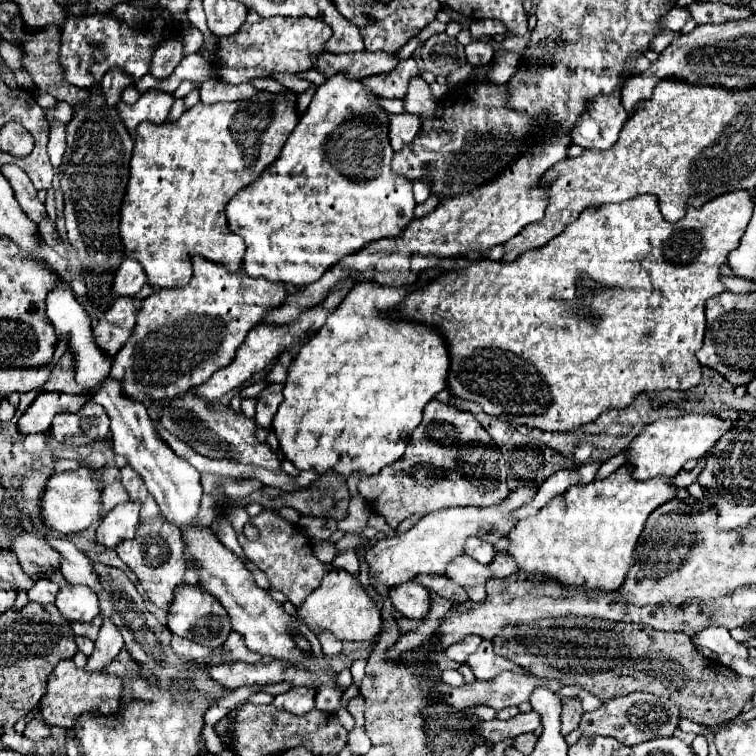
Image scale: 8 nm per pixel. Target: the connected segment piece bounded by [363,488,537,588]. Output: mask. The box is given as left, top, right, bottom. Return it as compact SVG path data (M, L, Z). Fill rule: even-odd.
M519 488L509 494L499 506L487 506L487 508L445 508L431 512L423 516L411 530L405 534L393 536L393 538L381 538L371 548L365 548L363 558L369 568L369 576L383 584L383 586L395 586L399 582L413 580L419 574L443 574L447 564L463 554L463 542L471 536L483 538L487 542L497 542L499 538L507 536L511 528L515 526L515 520L511 520L507 514L525 502L529 502L535 496L535 488Z

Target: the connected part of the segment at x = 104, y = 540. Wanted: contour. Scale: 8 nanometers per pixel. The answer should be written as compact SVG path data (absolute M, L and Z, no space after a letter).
M139 502L117 504L99 524L95 540L105 548L115 548L119 542L135 536L135 528L139 524Z

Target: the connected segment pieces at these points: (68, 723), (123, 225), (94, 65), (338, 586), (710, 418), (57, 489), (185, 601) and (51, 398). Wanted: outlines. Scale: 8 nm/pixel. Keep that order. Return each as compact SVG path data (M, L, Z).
M63 660L55 670L51 672L47 680L47 694L41 698L39 712L41 718L47 722L47 726L61 726L71 728L75 718L85 712L103 712L103 714L115 714L119 708L119 698L123 690L123 680L105 672L85 672L79 670L73 660Z
M257 92L251 100L245 100L245 102L219 102L219 104L195 104L191 110L183 112L183 116L169 124L151 124L151 122L141 122L137 126L137 138L135 138L135 146L133 146L133 156L131 156L131 174L129 174L129 184L127 184L127 190L125 190L125 198L123 198L123 206L121 206L121 222L119 222L119 236L121 236L121 242L123 242L123 252L127 258L133 258L137 260L143 270L145 270L145 276L147 276L147 284L149 286L155 286L155 288L183 288L187 286L187 282L191 280L191 274L193 274L193 268L191 268L191 258L193 254L203 254L207 260L211 262L223 262L223 266L227 266L227 270L235 272L241 268L241 262L243 262L243 238L239 238L237 234L233 234L227 226L227 218L225 218L225 206L229 204L229 200L239 192L243 190L245 186L253 184L261 174L263 170L267 170L277 158L279 158L279 152L285 144L285 140L289 138L291 130L297 126L299 122L299 116L295 112L295 102L297 102L297 96L295 94L271 94L271 92Z
M111 12L93 16L69 16L61 30L59 64L63 68L67 84L83 90L97 84L111 68L119 68L133 82L137 82L149 70L153 48L155 48L155 38L152 31L129 28L121 18L117 18Z
M331 570L331 574L323 578L321 586L313 590L301 606L297 606L297 620L301 620L301 624L311 628L315 634L327 630L337 640L349 642L371 642L381 632L381 612L377 610L375 600L365 592L363 586L357 586L353 576L345 570Z
M687 414L681 418L663 418L655 420L645 426L643 432L639 432L633 442L629 444L629 450L625 454L625 464L633 466L633 478L647 480L653 476L667 476L673 478L681 472L683 464L691 458L701 458L715 442L729 432L733 422L721 420L715 414Z
M79 466L77 470L67 472L53 472L49 480L45 482L45 492L41 496L41 520L47 528L59 532L59 534L71 534L81 532L89 528L93 522L99 520L99 508L101 508L101 492L93 484L91 468Z
M177 586L175 600L173 600L173 604L169 608L169 616L167 616L167 628L175 636L189 638L207 648L219 648L231 632L231 622L227 618L227 612L223 610L223 606L215 598L211 598L211 594L201 592L199 588L193 588L193 586Z
M43 392L35 402L29 406L29 410L19 420L19 432L23 436L27 434L47 434L51 428L51 420L59 412L75 412L79 406L83 406L89 398L83 394L59 394L59 392Z

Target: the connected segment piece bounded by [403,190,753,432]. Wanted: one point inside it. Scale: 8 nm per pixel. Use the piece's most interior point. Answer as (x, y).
(614, 306)

